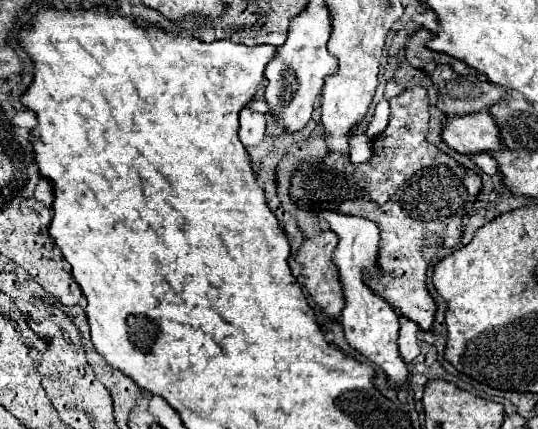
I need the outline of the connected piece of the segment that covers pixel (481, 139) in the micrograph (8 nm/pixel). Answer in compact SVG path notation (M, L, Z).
M488 111L448 117L444 121L440 137L450 149L458 153L496 151L502 145L498 139L496 123Z

